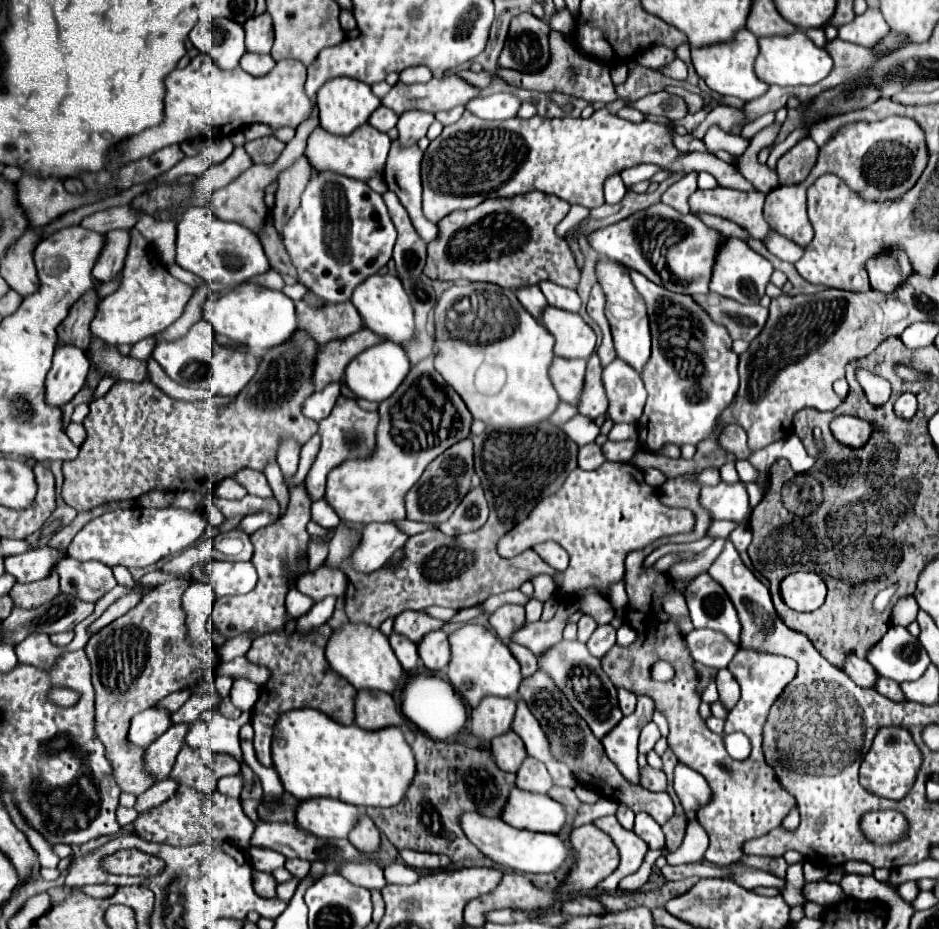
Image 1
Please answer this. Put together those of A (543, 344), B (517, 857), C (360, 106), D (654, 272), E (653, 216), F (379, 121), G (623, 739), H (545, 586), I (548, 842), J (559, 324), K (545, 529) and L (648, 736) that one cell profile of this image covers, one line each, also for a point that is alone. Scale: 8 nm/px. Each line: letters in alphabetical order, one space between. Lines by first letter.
A
B I
C
D E
F
G
H
J
K
L

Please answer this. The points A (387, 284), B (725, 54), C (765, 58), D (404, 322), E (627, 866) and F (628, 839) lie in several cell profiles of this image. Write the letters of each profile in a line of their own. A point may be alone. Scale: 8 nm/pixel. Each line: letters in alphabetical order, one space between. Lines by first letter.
A D
B
C
E F

